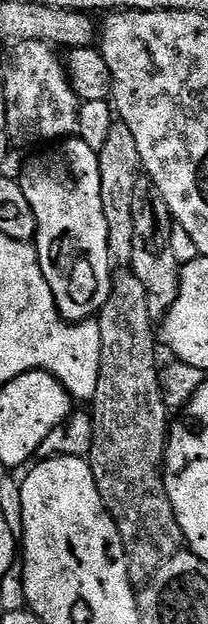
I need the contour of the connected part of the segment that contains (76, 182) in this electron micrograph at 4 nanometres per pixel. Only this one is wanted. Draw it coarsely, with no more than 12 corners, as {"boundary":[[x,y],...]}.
{"boundary":[[77,137],[20,182],[40,269],[67,323],[112,278],[98,152]]}

